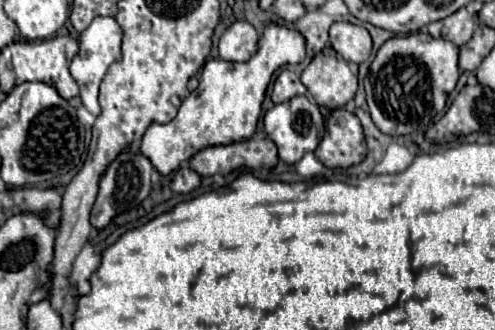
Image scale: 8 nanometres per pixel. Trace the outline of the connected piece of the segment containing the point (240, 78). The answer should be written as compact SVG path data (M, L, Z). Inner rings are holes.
M266 24L260 40L258 52L242 64L226 60L208 60L200 74L200 84L196 94L190 94L178 108L176 118L168 124L150 124L148 132L142 138L142 154L150 158L154 168L160 174L170 174L180 166L180 162L190 160L198 150L216 144L230 144L248 140L258 124L262 112L262 100L270 84L272 74L284 64L298 64L306 56L306 42L298 30Z

